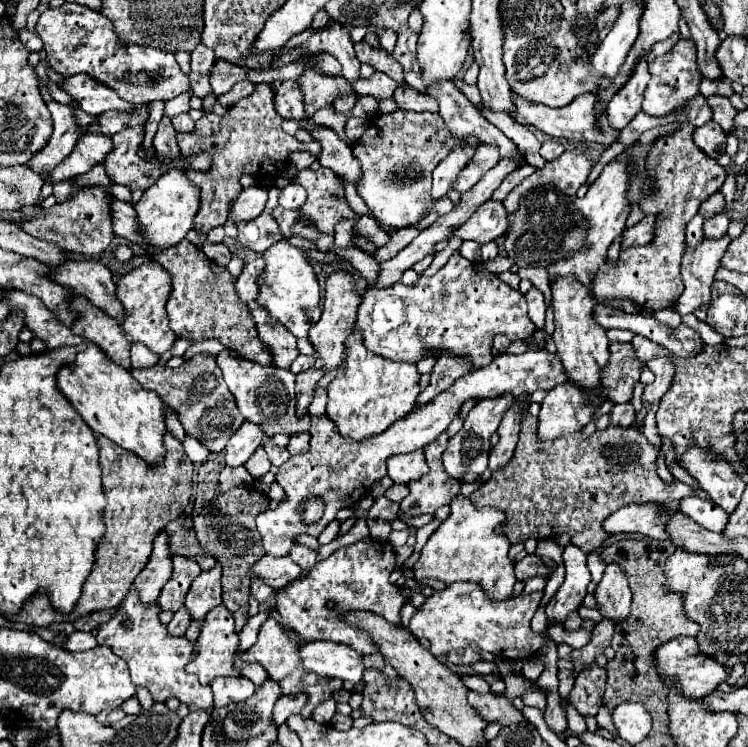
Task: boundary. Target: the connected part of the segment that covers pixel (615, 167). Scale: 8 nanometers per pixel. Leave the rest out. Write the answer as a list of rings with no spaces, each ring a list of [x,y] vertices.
[[[622,152],[620,156],[616,156],[604,170],[602,174],[596,178],[594,184],[590,184],[588,192],[584,198],[576,198],[576,208],[588,218],[590,222],[590,228],[588,228],[588,236],[586,236],[586,248],[582,248],[580,252],[576,252],[576,256],[572,258],[566,258],[566,260],[560,260],[552,266],[548,266],[548,274],[550,274],[550,280],[558,274],[576,274],[576,278],[588,288],[592,290],[592,282],[588,278],[590,272],[596,272],[598,266],[602,262],[606,262],[606,252],[612,244],[612,240],[624,230],[624,224],[626,224],[626,218],[630,216],[632,212],[632,204],[626,196],[628,192],[628,180],[630,180],[630,160],[628,160],[628,152]]]

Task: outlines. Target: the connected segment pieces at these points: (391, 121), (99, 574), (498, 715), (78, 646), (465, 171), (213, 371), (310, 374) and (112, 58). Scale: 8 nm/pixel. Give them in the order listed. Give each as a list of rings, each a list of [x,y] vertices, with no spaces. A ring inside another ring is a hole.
[[[396,110],[392,114],[374,116],[368,120],[366,132],[354,144],[354,154],[362,166],[362,180],[358,180],[358,194],[370,208],[372,216],[390,228],[418,226],[426,216],[432,190],[432,172],[450,150],[458,146],[476,148],[476,138],[454,138],[446,128],[440,114],[432,112],[406,112]]]
[[[170,432],[166,434],[164,444],[166,444],[164,462],[160,466],[148,466],[144,464],[144,460],[118,448],[108,438],[98,436],[102,484],[108,500],[108,506],[104,512],[106,534],[102,538],[102,544],[98,544],[98,550],[94,556],[96,558],[94,568],[84,582],[82,596],[78,604],[74,606],[74,612],[62,614],[50,606],[50,600],[46,598],[46,594],[34,594],[34,598],[30,598],[30,602],[26,602],[26,606],[22,606],[22,610],[8,620],[32,624],[32,626],[50,626],[52,622],[74,622],[76,618],[82,618],[96,610],[116,608],[122,602],[134,578],[146,566],[152,554],[152,542],[156,534],[162,532],[168,522],[176,520],[186,510],[192,496],[194,464],[186,456],[182,444]]]
[[[468,692],[468,702],[472,702],[472,706],[480,712],[480,716],[482,716],[486,722],[498,720],[502,726],[526,722],[526,718],[522,716],[522,712],[518,712],[518,710],[512,706],[512,702],[504,698],[504,694],[494,696],[492,692],[488,692],[488,694]]]
[[[74,632],[70,636],[66,636],[62,648],[68,650],[86,650],[86,648],[94,648],[96,646],[96,638],[90,632]]]
[[[480,144],[474,152],[474,158],[462,168],[462,172],[458,174],[456,182],[454,182],[454,190],[458,192],[466,192],[470,190],[490,168],[494,168],[496,164],[500,162],[500,154],[498,154],[498,148],[496,146],[486,146],[486,144]]]
[[[194,354],[180,368],[168,368],[164,364],[154,364],[150,368],[132,368],[130,374],[146,388],[160,394],[164,404],[178,414],[184,432],[204,444],[210,452],[222,452],[230,436],[242,426],[244,418],[236,408],[234,396],[230,394],[222,372],[212,354]]]
[[[316,368],[304,370],[302,374],[296,376],[296,390],[310,390],[310,388],[314,390],[322,376],[324,376],[324,370],[316,370]]]
[[[66,2],[60,8],[48,8],[40,16],[36,24],[36,32],[44,40],[48,64],[52,66],[54,72],[62,76],[74,76],[78,72],[90,74],[92,78],[100,80],[102,84],[106,84],[118,96],[122,96],[132,104],[150,104],[154,100],[166,102],[190,88],[188,75],[180,70],[172,52],[146,48],[138,44],[122,44],[118,34],[114,32],[112,22],[104,14],[98,14],[86,6]],[[130,72],[158,74],[162,82],[158,82],[158,86],[130,86],[128,82],[122,82],[122,74],[130,74]]]

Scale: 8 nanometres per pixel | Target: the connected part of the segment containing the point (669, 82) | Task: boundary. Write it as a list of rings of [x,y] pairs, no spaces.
[[[680,38],[670,52],[666,52],[664,56],[656,56],[648,64],[648,70],[650,70],[650,82],[644,92],[642,110],[650,116],[668,116],[674,110],[682,108],[688,100],[692,100],[700,92],[702,74],[696,64],[696,44],[692,42],[692,38],[690,40]]]

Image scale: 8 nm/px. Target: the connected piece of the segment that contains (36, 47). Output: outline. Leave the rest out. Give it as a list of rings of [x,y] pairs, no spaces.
[[[20,30],[20,40],[24,40],[24,44],[32,50],[32,52],[40,52],[42,50],[42,40],[38,38],[38,34],[34,30]]]

